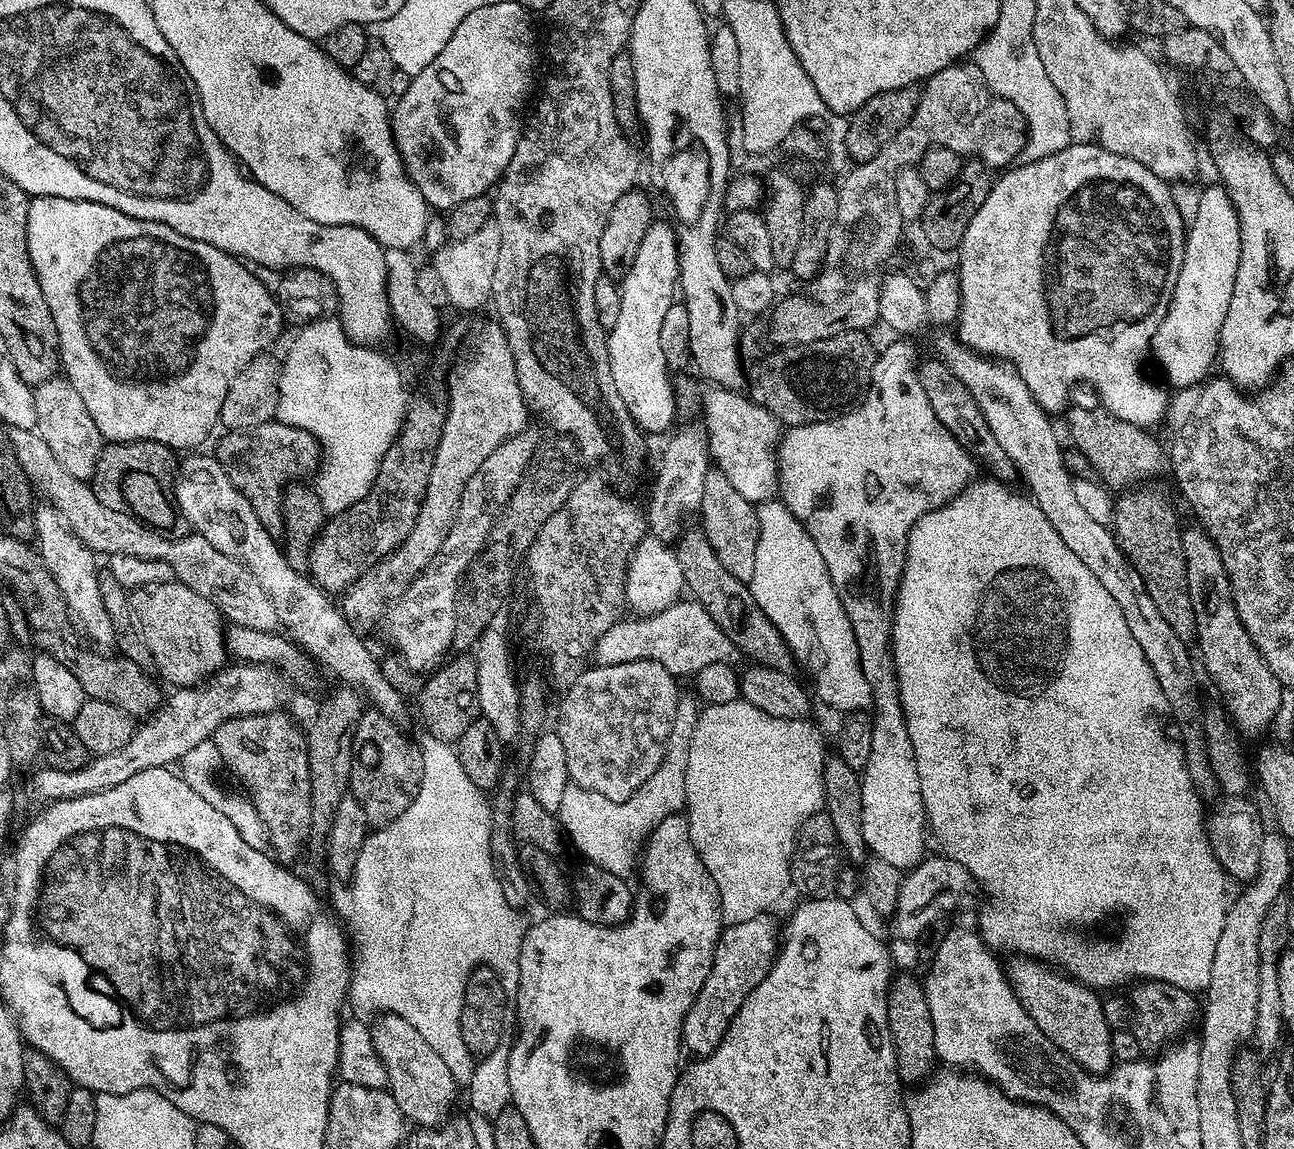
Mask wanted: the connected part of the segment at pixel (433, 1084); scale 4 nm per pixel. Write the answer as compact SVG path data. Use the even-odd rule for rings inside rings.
M385 1011L375 1017L376 1024L371 1025L374 1050L386 1066L388 1075L387 1091L392 1093L394 1102L398 1102L398 1110L405 1121L416 1123L416 1126L436 1126L449 1115L448 1107L456 1096L458 1085L456 1079L446 1070L446 1062L434 1054L430 1042L418 1034L406 1018ZM380 1016L380 1017L379 1017ZM377 1019L377 1020L376 1020Z

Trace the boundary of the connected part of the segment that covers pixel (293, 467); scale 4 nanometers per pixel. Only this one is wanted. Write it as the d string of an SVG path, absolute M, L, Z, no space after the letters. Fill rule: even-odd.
M279 418L249 428L233 428L223 434L214 455L226 474L230 474L234 486L242 490L264 518L277 515L285 485L293 478L304 478L307 472L315 473L322 460L321 446L311 434L298 426L284 424Z

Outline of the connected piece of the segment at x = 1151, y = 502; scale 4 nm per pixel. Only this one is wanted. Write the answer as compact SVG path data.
M1128 490L1116 500L1114 535L1116 545L1134 566L1138 578L1146 586L1146 594L1158 606L1158 614L1189 646L1196 644L1194 602L1190 602L1190 586L1186 582L1186 554L1182 550L1182 524L1176 521L1176 512L1164 496L1148 490Z

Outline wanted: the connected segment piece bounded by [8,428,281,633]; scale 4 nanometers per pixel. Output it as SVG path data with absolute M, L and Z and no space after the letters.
M9 428L8 433L10 434L10 442L14 442L14 454L18 454L18 462L22 466L22 470L26 470L26 478L30 478L33 489L43 499L44 496L48 499L45 501L60 513L60 519L64 521L66 527L87 548L92 549L93 553L101 554L100 552L104 552L105 557L130 554L130 558L150 558L154 562L166 562L166 566L170 566L170 570L174 570L176 580L190 586L190 590L202 594L202 598L215 604L220 609L221 617L229 625L249 627L251 630L271 633L275 633L281 627L278 614L274 610L274 602L270 602L270 594L266 594L266 590L262 590L258 578L247 566L239 564L237 560L226 554L222 554L222 550L214 550L214 546L210 546L210 542L206 542L206 538L187 534L188 536L180 536L177 540L171 540L168 537L171 535L155 528L149 528L140 520L134 519L129 512L119 512L114 510L112 506L102 506L98 492L91 488L93 485L89 481L74 478L74 474L70 474L70 470L66 470L66 466L62 466L62 462L58 462L58 458L54 458L54 450L50 450L50 446L46 446L46 442L42 442L42 438L37 436L35 431Z

